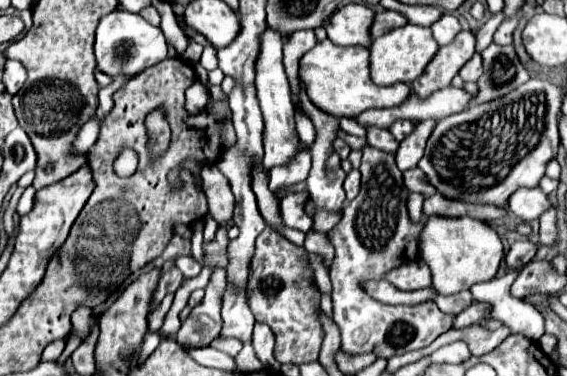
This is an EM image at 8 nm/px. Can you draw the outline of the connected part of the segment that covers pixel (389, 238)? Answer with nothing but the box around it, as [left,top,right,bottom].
[328,145,454,359]

